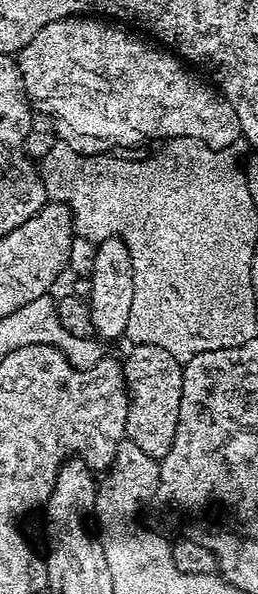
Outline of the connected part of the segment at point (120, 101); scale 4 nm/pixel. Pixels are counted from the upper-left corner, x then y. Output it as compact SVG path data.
M101 17L60 19L41 29L19 52L21 75L32 106L40 114L42 111L53 119L62 119L79 138L93 143L94 152L123 146L123 132L129 137L137 137L141 143L147 139L181 140L206 143L214 149L229 149L242 134L239 117L225 96L204 78L201 80L192 75L197 73L178 56L144 38L136 39L124 29L124 26L114 25Z

